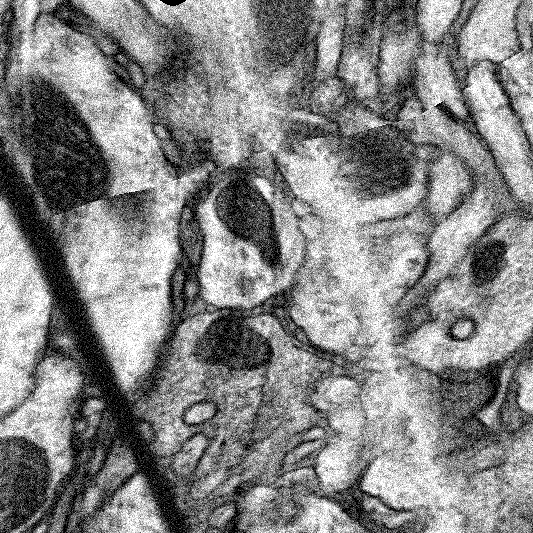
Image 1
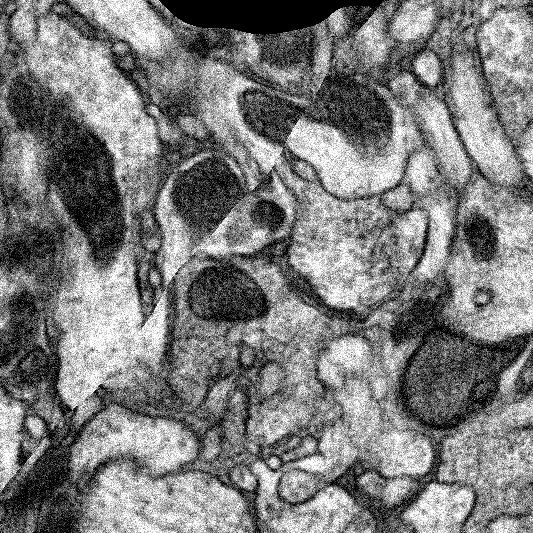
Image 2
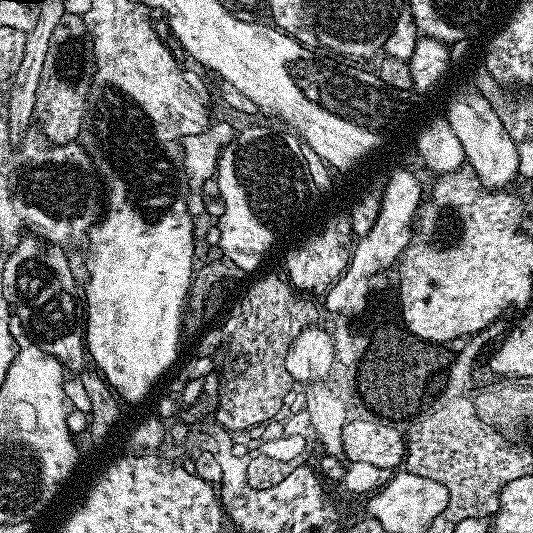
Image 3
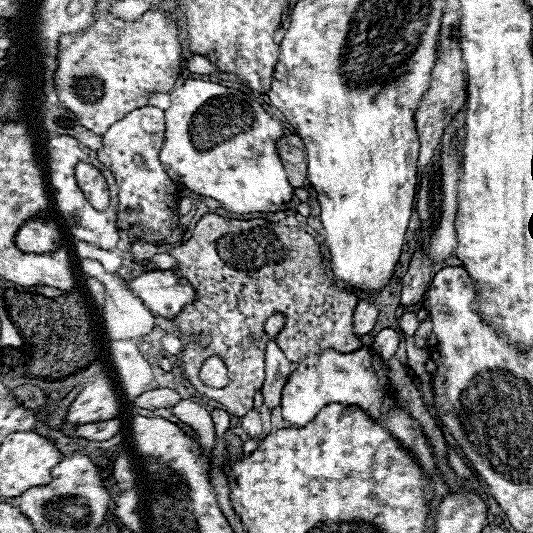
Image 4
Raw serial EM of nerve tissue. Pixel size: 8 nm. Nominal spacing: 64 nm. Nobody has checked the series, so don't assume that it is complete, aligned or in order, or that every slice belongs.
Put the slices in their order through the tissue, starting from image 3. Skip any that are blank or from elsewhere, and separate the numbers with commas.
3, 2, 1, 4

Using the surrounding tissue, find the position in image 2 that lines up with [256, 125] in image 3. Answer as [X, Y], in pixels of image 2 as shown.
[203, 151]

